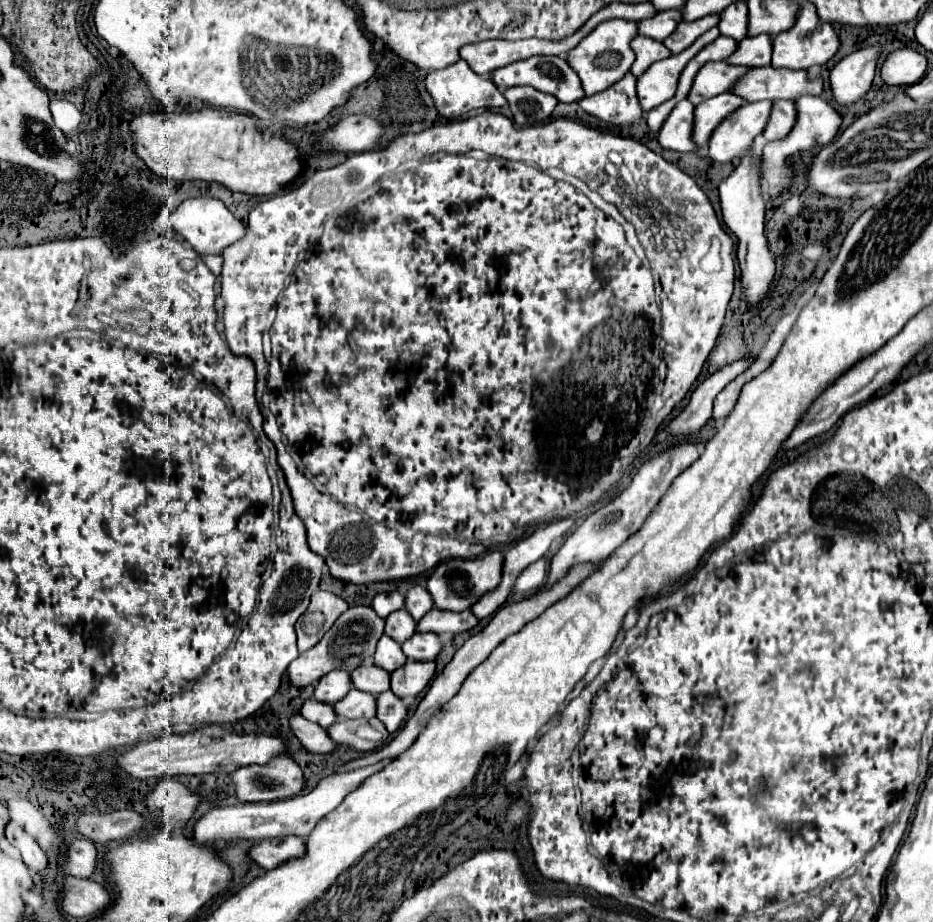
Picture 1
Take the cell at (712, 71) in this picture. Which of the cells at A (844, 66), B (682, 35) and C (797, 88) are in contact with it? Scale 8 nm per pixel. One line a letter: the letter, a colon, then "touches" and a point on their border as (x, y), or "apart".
A: apart
B: apart
C: touches (737, 78)

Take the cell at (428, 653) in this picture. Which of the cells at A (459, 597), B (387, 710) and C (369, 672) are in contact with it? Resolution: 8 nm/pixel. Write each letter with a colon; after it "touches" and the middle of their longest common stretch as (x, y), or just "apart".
A: apart
B: apart
C: apart

